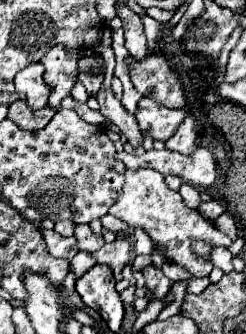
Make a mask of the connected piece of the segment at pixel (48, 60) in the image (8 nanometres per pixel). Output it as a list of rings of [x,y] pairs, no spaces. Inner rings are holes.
[[[50,49],[42,57],[42,65],[46,67],[44,81],[50,87],[50,99],[48,99],[50,109],[58,111],[60,101],[68,97],[72,87],[76,85],[78,59],[80,59],[80,53],[64,53],[64,49]]]

